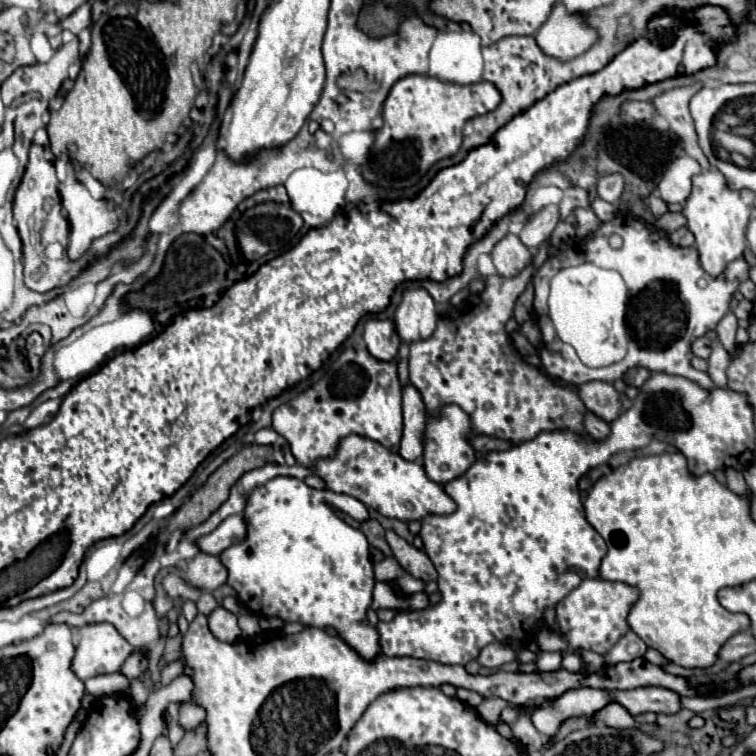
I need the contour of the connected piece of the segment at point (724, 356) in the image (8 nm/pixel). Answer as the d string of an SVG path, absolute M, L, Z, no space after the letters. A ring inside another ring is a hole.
M718 339L712 341L712 355L708 359L708 375L712 377L714 385L720 389L728 389L728 381L726 381L728 363L730 363L728 351L722 347L722 343Z

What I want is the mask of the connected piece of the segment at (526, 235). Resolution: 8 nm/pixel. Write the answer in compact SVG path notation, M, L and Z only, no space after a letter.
M548 205L548 207L540 209L526 221L524 229L520 231L520 241L528 249L538 249L552 235L558 221L560 221L560 213L558 213L556 205Z

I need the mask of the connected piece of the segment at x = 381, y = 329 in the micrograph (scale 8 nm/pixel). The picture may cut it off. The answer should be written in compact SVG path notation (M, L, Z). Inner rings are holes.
M370 319L364 327L364 343L368 353L378 361L394 361L400 339L394 331L394 321Z

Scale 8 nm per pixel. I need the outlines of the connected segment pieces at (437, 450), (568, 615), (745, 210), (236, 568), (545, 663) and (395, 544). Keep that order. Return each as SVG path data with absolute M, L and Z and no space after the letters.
M448 405L440 411L438 417L432 417L426 421L424 469L434 483L446 485L452 479L462 477L476 461L474 449L468 445L468 437L470 437L470 419L458 405Z
M582 577L582 583L554 607L558 623L556 633L564 637L570 649L592 649L594 653L606 653L620 637L624 637L624 633L630 631L626 619L638 597L640 593L632 585L612 583L602 577Z
M718 169L702 171L692 179L692 195L688 197L682 215L686 217L686 227L696 239L696 251L704 271L712 277L724 273L728 263L742 257L746 249L746 235L744 229L750 219L750 211L754 207L754 191L740 189L734 191L726 185L726 177Z
M276 477L252 491L244 517L248 523L246 539L220 553L220 559L228 569L228 585L238 591L238 601L254 615L280 617L284 621L298 621L320 629L334 627L364 659L374 659L380 653L380 645L376 629L366 621L366 611L372 603L376 579L368 541L360 531L360 523L368 519L366 505L350 495L334 493L330 489L312 489L300 479Z
M540 653L536 659L538 671L554 671L560 667L560 653Z
M394 531L386 533L386 541L394 553L394 559L416 579L422 581L436 581L438 573L436 567L432 565L432 561L428 559L428 555L422 549L416 549L414 545L406 543L404 539L400 539Z

